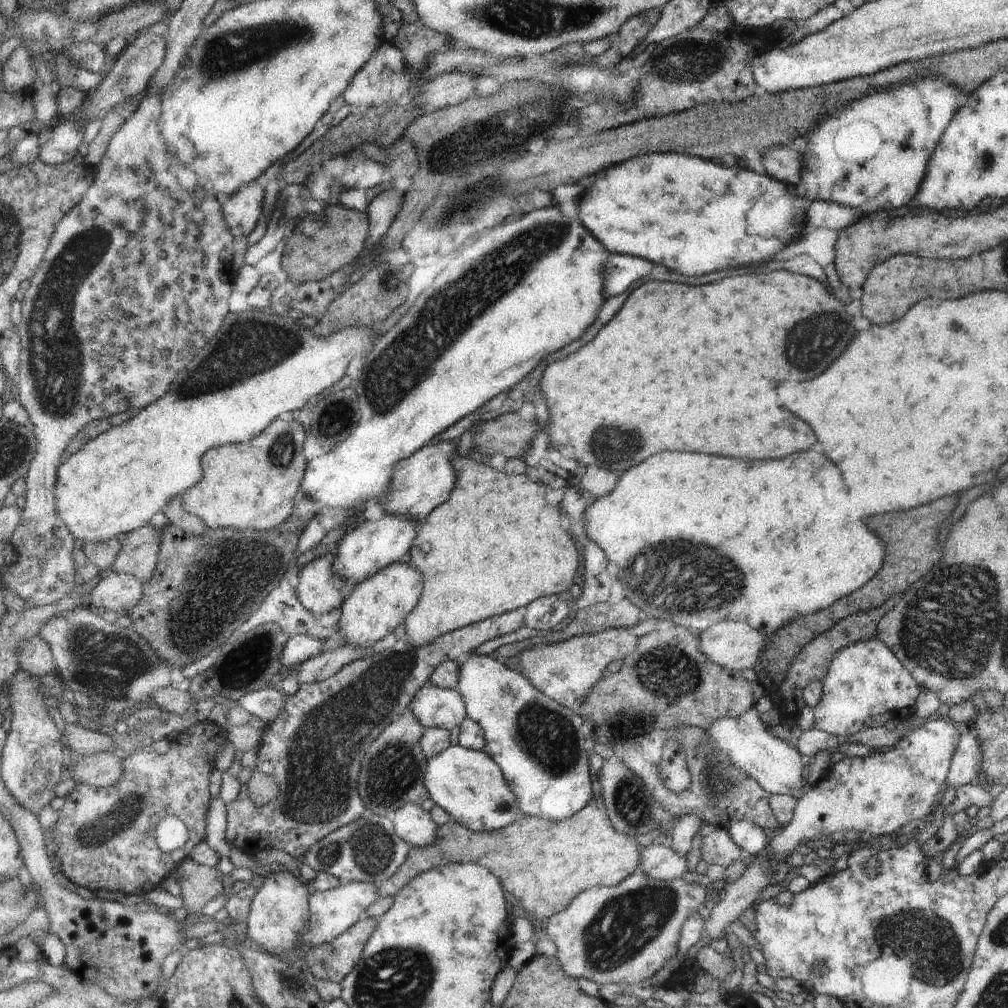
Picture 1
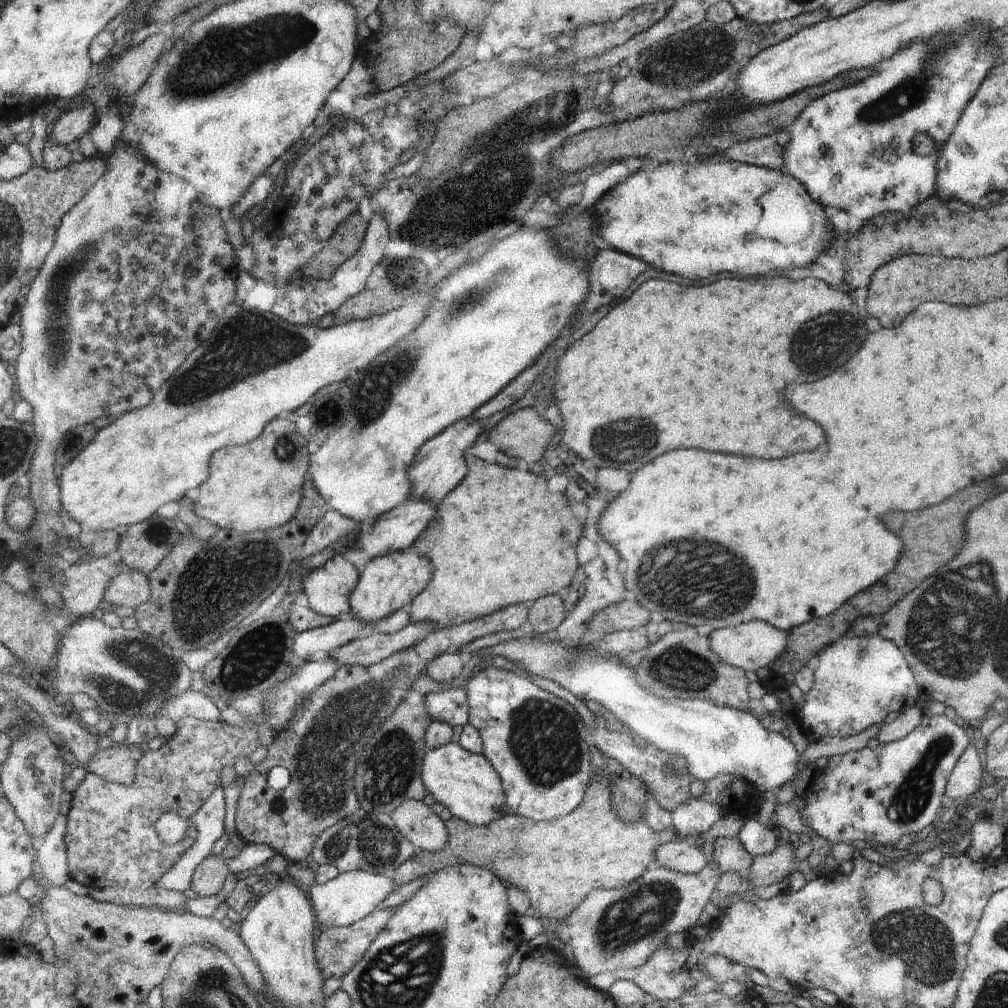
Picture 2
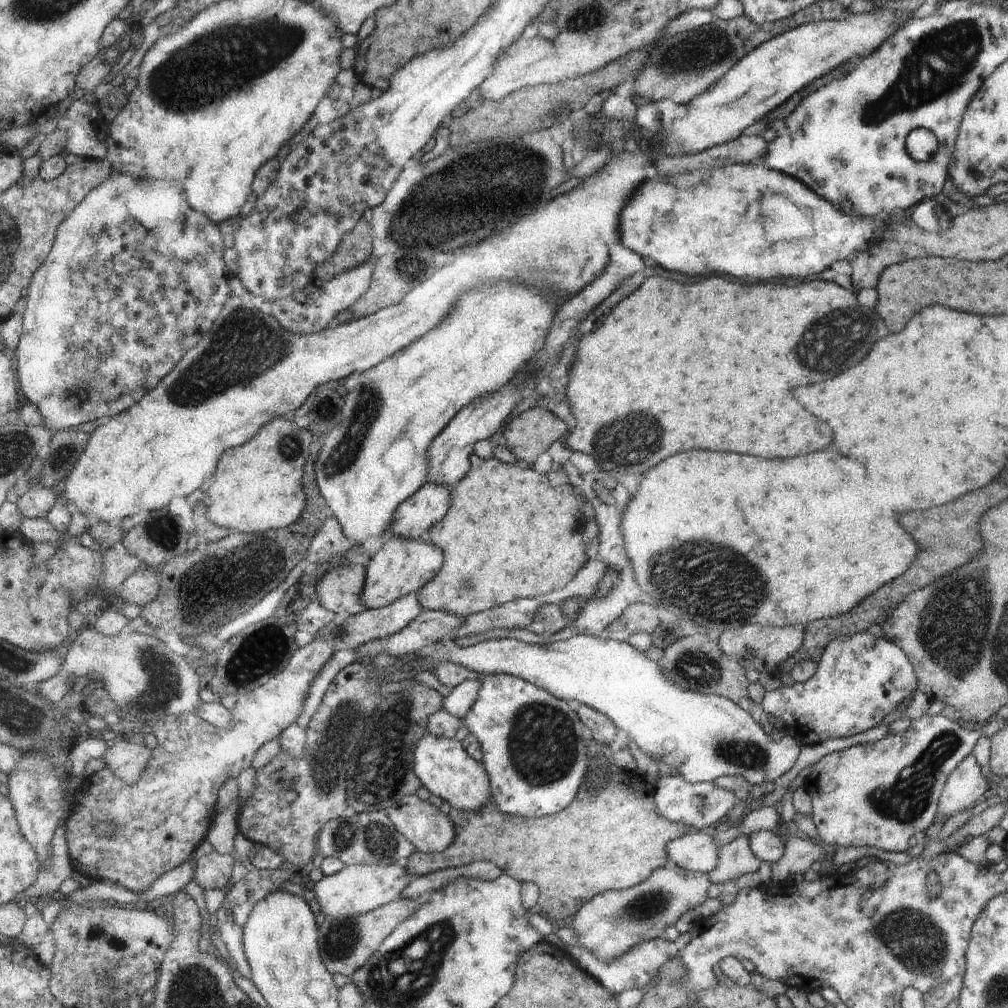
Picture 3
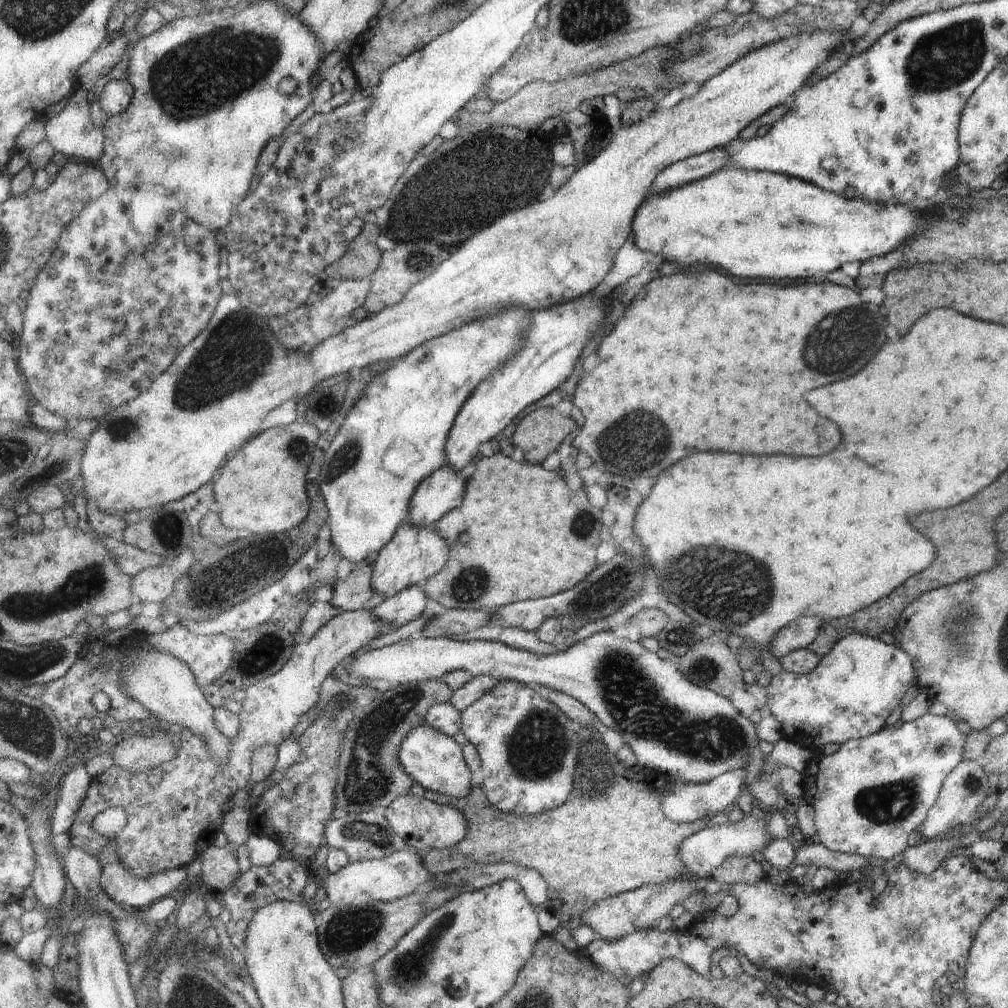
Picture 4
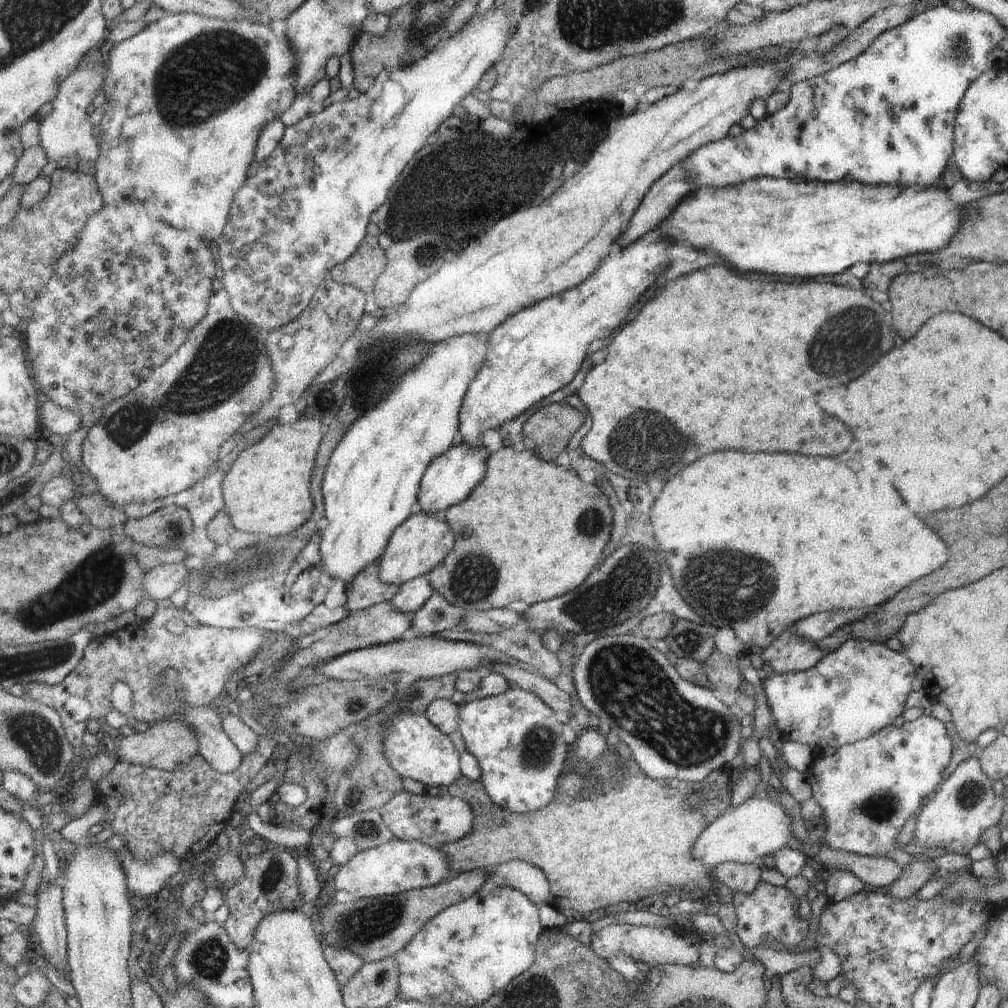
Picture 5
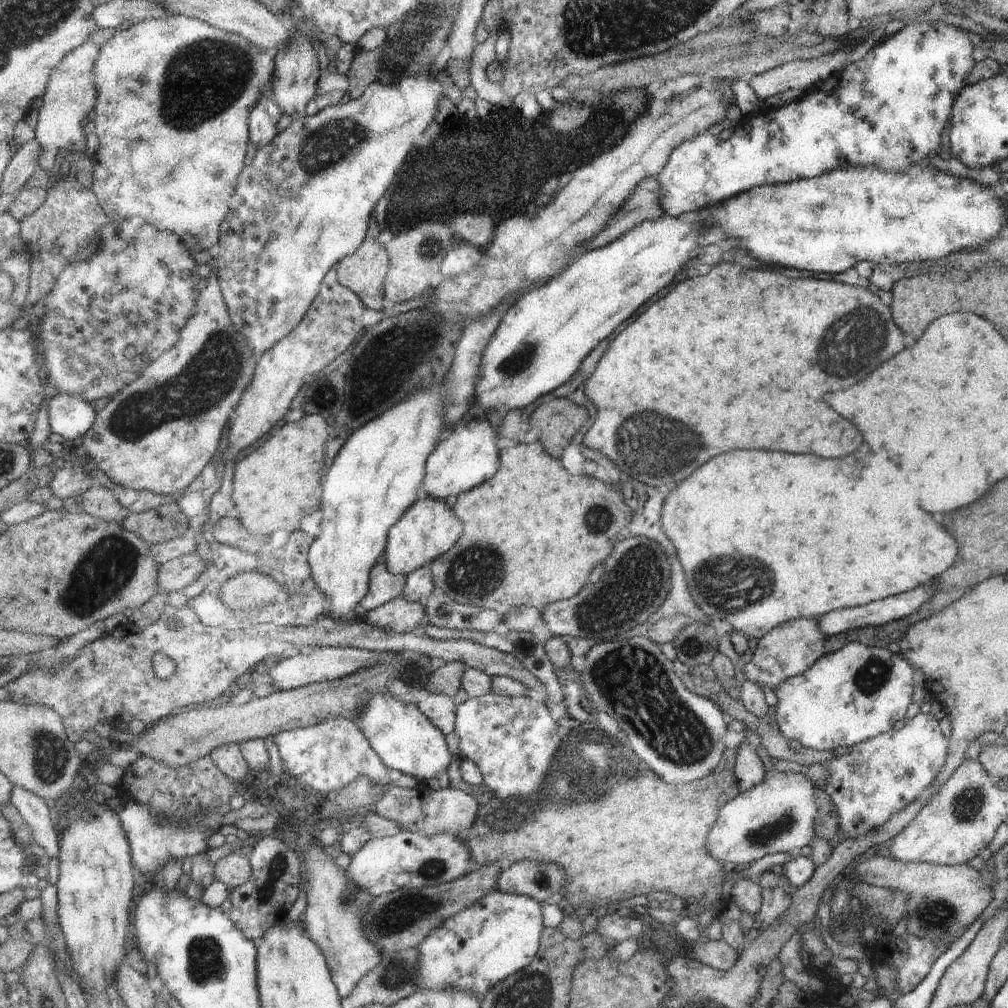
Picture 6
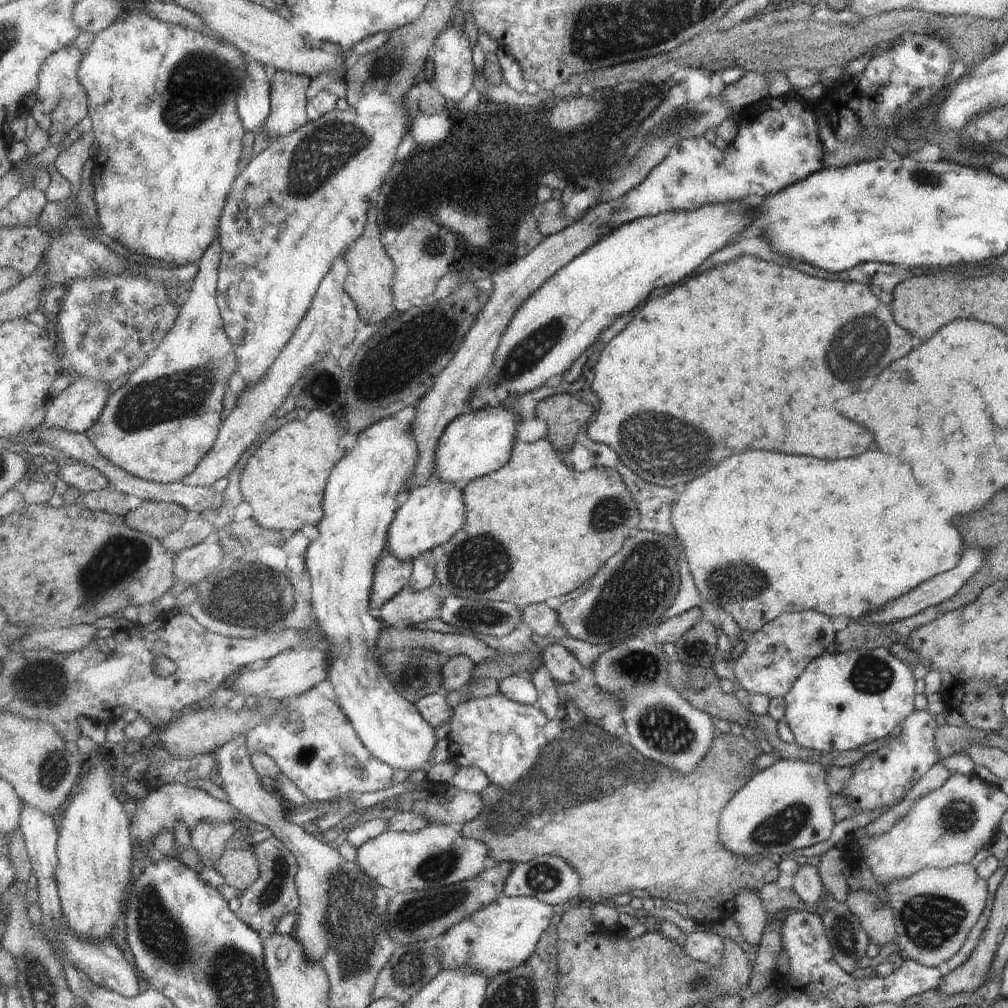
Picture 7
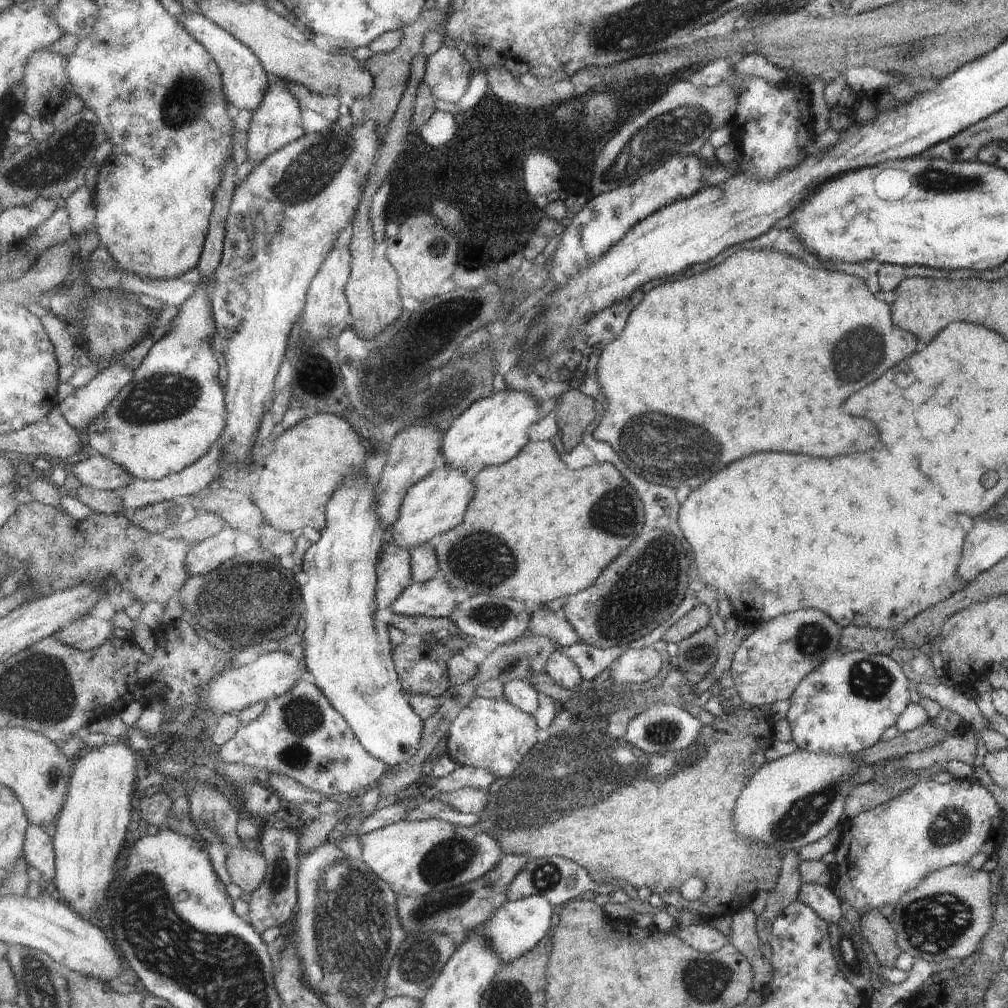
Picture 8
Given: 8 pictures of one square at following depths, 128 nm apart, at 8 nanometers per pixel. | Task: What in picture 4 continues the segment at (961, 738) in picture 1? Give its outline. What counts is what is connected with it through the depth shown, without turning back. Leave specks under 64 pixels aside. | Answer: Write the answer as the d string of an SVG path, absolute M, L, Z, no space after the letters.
M971 759L959 761L959 764L943 779L937 800L928 810L926 819L922 822L919 832L929 840L942 836L944 832L952 829L954 826L967 826L967 824L981 817L980 813L977 813L977 808L993 789L987 781L986 773L977 761Z

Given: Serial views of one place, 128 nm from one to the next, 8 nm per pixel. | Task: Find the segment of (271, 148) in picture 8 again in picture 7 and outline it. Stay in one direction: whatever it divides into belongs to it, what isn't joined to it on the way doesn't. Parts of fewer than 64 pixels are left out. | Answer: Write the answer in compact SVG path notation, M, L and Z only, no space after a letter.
M275 67L269 71L269 76L272 111L263 135L269 134L271 141L291 134L309 120L305 106L312 80L307 75L291 74Z

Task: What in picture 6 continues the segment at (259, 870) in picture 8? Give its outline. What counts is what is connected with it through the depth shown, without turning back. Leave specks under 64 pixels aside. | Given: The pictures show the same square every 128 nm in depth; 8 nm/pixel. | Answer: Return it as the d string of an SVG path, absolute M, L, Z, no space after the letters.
M236 851L216 862L215 875L218 881L234 889L251 880L253 868L249 857Z

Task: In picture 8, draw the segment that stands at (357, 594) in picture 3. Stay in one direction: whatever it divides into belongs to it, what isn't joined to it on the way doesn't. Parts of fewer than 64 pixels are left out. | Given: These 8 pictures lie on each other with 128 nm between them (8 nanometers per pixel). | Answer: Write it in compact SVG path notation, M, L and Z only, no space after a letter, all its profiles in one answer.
M388 539L378 561L378 608L390 606L414 582L414 570L410 551L402 549Z

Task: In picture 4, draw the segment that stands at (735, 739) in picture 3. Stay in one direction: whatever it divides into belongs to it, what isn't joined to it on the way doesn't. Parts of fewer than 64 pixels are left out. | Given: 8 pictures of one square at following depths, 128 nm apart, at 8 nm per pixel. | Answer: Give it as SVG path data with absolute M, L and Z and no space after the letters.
M613 631L594 634L572 643L565 651L550 655L538 655L533 651L521 650L495 641L459 642L449 637L428 639L420 635L380 649L359 652L357 656L353 656L349 673L353 677L383 679L403 685L421 680L439 680L444 674L459 669L468 670L475 677L489 675L499 680L509 679L527 686L541 685L579 699L605 726L620 731L625 742L635 751L640 767L648 768L653 774L664 775L668 779L681 778L685 783L701 784L738 769L748 771L753 778L759 774L771 778L779 767L789 767L801 774L811 758L810 750L783 736L773 743L771 752L763 756L757 746L759 738L756 736L755 724L744 716L730 699L706 687L697 686L676 665L667 664L641 642L616 636Z

